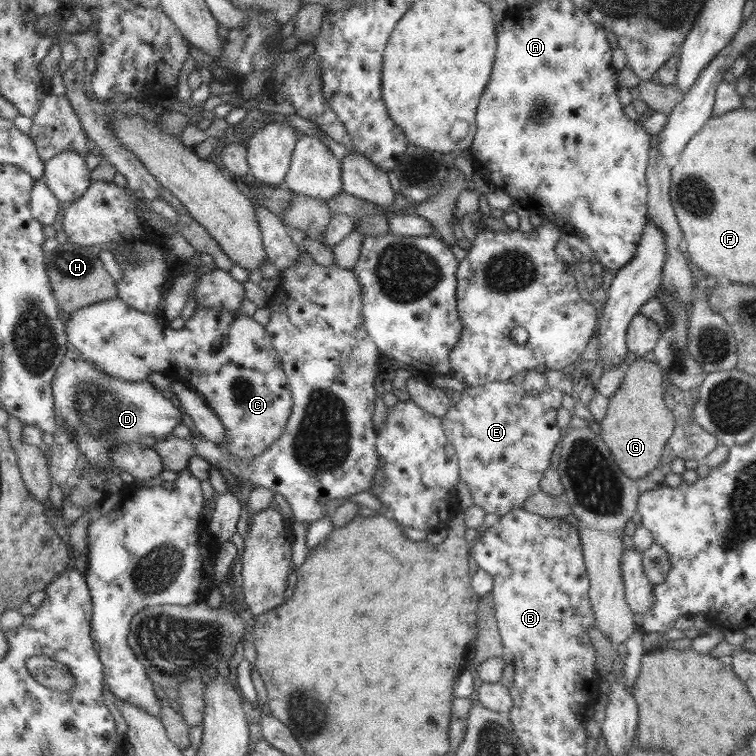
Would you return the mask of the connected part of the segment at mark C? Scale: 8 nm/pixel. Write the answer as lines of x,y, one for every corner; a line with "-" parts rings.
118,296
112,300
106,300
98,302
83,308
80,308
74,313
70,314
70,318
65,322
65,331
68,337
69,347
77,350
82,358
91,362
97,369
104,371
111,377
119,378
126,382
138,382
144,380
151,372
159,372
166,374
174,381
182,381
190,385
197,393
200,393
203,399
207,402
207,405
215,412
217,418
224,425
225,428
225,441
221,445
221,448
225,450
231,456
239,458
239,460
253,460
254,457
260,456
269,446
285,432
285,426
291,415
291,408
293,405
291,388
288,384
287,376
283,371
278,354
272,346
269,334
266,332
264,325
256,322
252,317
243,316
238,312
218,312
218,310
212,310
212,308
196,308
196,312
192,314
192,317
185,321
184,326
175,330
171,327
167,328
165,325
159,323
155,313
143,313
132,309
130,306
120,299

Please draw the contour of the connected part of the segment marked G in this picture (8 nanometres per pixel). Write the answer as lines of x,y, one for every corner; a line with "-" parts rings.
650,357
636,359
628,366
620,388
609,398
606,416
599,422
600,437
624,475
644,478
660,466
664,445
672,436
675,422
663,397
664,373

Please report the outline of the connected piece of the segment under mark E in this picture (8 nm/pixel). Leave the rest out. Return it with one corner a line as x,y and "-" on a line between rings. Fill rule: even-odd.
496,381
465,387
455,396
454,403
441,418
442,426
456,451
461,481
470,489
474,506
482,508
486,515
504,517
507,512
522,509
524,501
540,489
542,477
551,466
550,458
562,433
557,423
557,412
563,395
559,388
532,394
524,384

